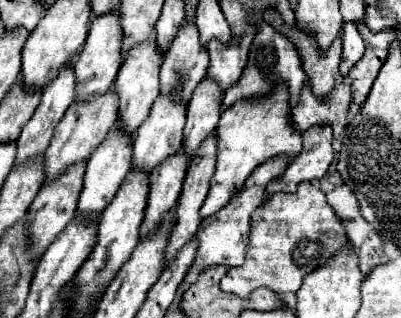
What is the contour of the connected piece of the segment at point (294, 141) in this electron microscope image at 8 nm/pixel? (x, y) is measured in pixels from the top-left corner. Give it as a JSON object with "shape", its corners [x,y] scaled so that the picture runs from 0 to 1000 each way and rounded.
{"shape":[[[691,277],[691,289],[681,289],[671,314],[651,314],[651,327],[611,327],[611,314],[596,314],[581,333],[561,340],[536,403],[536,428],[541,528],[526,560],[521,610],[496,667],[501,686],[516,686],[556,654],[601,597],[621,547],[656,509],[686,491],[716,491],[721,503],[731,503],[751,478],[751,421],[741,415],[741,403],[731,403],[731,384],[721,371],[711,277]]]}

